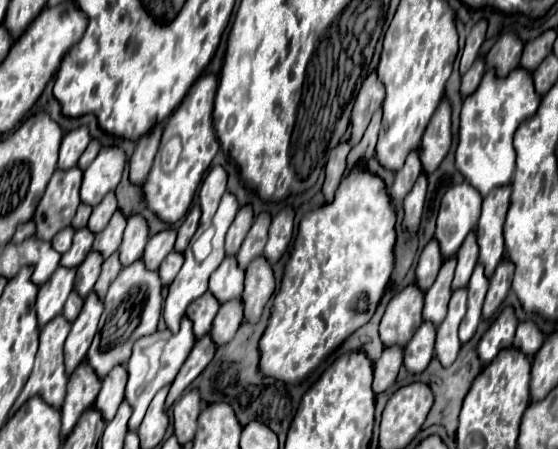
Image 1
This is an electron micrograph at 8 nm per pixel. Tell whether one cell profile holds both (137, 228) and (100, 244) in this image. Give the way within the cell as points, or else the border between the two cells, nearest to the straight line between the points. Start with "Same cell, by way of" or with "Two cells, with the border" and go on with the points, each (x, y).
Two cells, with the border (117, 253), (117, 251), (120, 249), (123, 240), (124, 230), (127, 226), (127, 219)

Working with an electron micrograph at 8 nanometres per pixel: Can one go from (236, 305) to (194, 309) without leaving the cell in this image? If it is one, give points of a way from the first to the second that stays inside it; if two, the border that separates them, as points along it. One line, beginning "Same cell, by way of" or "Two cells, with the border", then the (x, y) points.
Two cells, with the border (209, 335), (209, 333), (212, 331), (212, 324), (214, 318), (217, 316), (217, 313), (219, 312), (221, 305)

